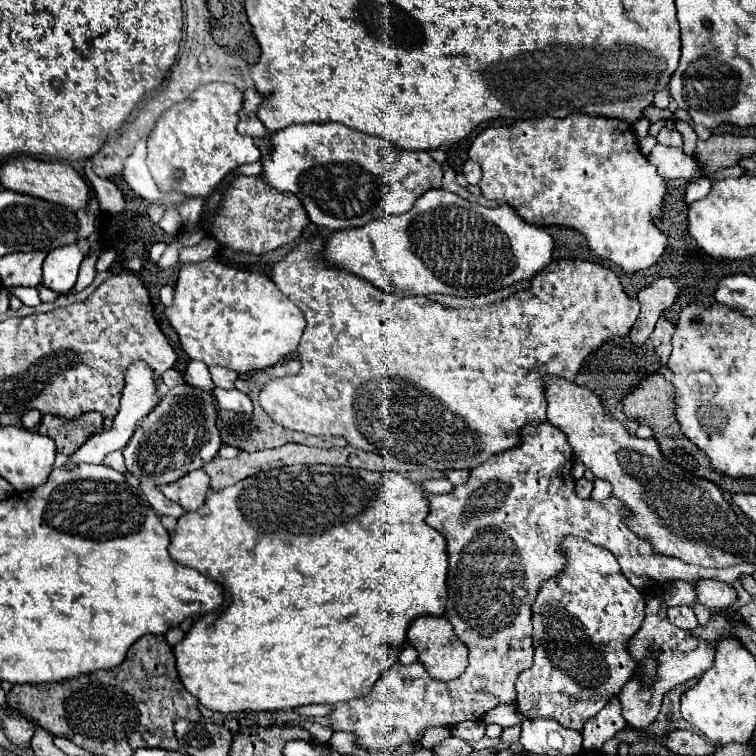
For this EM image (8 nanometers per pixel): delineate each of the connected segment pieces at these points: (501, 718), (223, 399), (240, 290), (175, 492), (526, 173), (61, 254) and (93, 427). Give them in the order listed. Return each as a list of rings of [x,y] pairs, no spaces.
[[[514,704],[496,706],[496,708],[492,708],[492,712],[482,716],[484,724],[500,724],[500,726],[514,726],[514,724],[520,724],[522,720],[524,720],[524,716],[516,710]]]
[[[214,388],[212,390],[212,396],[216,400],[216,404],[224,410],[230,410],[230,412],[236,412],[236,414],[246,414],[250,416],[252,414],[252,402],[248,400],[246,394],[242,394],[240,390],[220,390],[220,388]]]
[[[216,258],[198,264],[182,264],[176,282],[174,302],[172,306],[166,306],[164,314],[170,326],[176,330],[182,350],[190,358],[202,360],[208,366],[226,366],[234,372],[254,372],[276,364],[280,358],[296,350],[306,326],[300,308],[296,308],[296,304],[292,304],[268,276],[236,270]]]
[[[194,470],[172,484],[160,486],[160,490],[166,498],[180,504],[186,512],[194,512],[202,506],[204,498],[210,492],[210,476],[204,470]]]
[[[574,112],[566,118],[554,118],[551,116],[545,116],[539,119],[526,119],[516,120],[514,123],[507,126],[498,126],[498,128],[486,128],[482,134],[476,136],[476,140],[472,142],[470,150],[468,150],[468,156],[476,162],[480,162],[482,166],[482,180],[480,180],[480,188],[482,188],[482,194],[484,198],[488,200],[502,200],[512,206],[526,222],[530,224],[536,224],[536,226],[554,226],[554,224],[560,224],[560,226],[568,226],[568,228],[574,228],[578,232],[582,232],[588,240],[588,246],[592,252],[596,252],[600,258],[606,258],[614,264],[618,264],[620,268],[624,268],[626,272],[636,272],[636,270],[642,270],[642,268],[648,268],[652,266],[660,256],[662,252],[666,250],[666,244],[668,244],[668,238],[664,232],[660,232],[654,224],[654,220],[660,220],[662,218],[662,208],[664,208],[664,196],[666,196],[666,182],[664,178],[660,178],[656,174],[656,168],[646,160],[646,156],[640,152],[638,148],[638,142],[634,138],[634,132],[632,132],[632,126],[626,124],[626,122],[620,122],[620,120],[612,120],[612,118],[594,118],[594,116],[588,116],[586,112]]]
[[[62,246],[48,252],[44,260],[44,276],[42,284],[56,294],[66,294],[74,288],[78,278],[78,268],[84,258],[84,252],[74,246]]]
[[[88,412],[88,414],[72,418],[72,420],[46,414],[46,416],[42,416],[38,432],[52,438],[56,442],[56,448],[60,454],[70,456],[88,438],[92,438],[96,432],[100,432],[102,426],[104,426],[104,418],[100,416],[100,412]]]

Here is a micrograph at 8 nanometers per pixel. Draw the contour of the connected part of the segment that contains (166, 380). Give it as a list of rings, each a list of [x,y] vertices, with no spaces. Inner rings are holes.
[[[173,368],[163,373],[162,381],[169,388],[173,388],[184,383],[182,374],[176,372]]]

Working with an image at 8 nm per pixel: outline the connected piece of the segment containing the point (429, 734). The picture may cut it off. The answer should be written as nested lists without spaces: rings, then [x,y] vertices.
[[[426,728],[420,742],[424,748],[432,748],[434,744],[438,744],[440,740],[444,740],[448,736],[450,736],[450,728]]]

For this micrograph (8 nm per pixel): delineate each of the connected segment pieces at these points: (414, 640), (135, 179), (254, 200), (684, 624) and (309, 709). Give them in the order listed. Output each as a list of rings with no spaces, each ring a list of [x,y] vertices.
[[[420,616],[416,618],[410,628],[408,628],[408,636],[406,636],[406,642],[416,648],[418,652],[418,660],[422,662],[422,666],[426,668],[426,672],[434,678],[434,680],[440,680],[440,682],[448,682],[448,680],[454,680],[458,678],[466,666],[468,666],[468,648],[464,646],[464,642],[454,634],[450,622],[440,616]]]
[[[144,134],[144,138],[136,144],[132,156],[126,160],[124,178],[126,178],[128,186],[132,188],[132,192],[136,192],[136,194],[142,196],[142,198],[181,204],[186,200],[187,195],[179,192],[160,192],[160,190],[156,188],[156,182],[152,180],[152,176],[150,176],[150,172],[148,172],[148,166],[146,166],[146,138],[148,138],[148,136]]]
[[[238,176],[228,186],[222,208],[214,214],[214,218],[210,218],[208,230],[220,244],[234,250],[266,254],[296,240],[308,224],[308,214],[304,212],[298,196],[292,196],[292,192],[274,192],[274,188],[268,188],[260,176]]]
[[[674,606],[674,608],[668,608],[668,618],[672,624],[676,624],[678,628],[684,628],[684,630],[694,630],[698,626],[698,620],[696,620],[696,614],[690,606]]]
[[[320,704],[320,706],[302,706],[298,708],[298,714],[302,716],[328,716],[334,708],[330,704]]]

